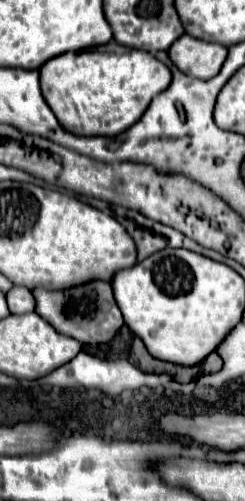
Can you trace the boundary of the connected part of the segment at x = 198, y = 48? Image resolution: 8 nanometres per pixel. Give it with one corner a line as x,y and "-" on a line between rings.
182,34
168,50
168,56
174,62
174,66
178,66
178,70
184,72
186,76
198,80
214,78
220,72
226,54
228,54
226,46
204,42
188,34

